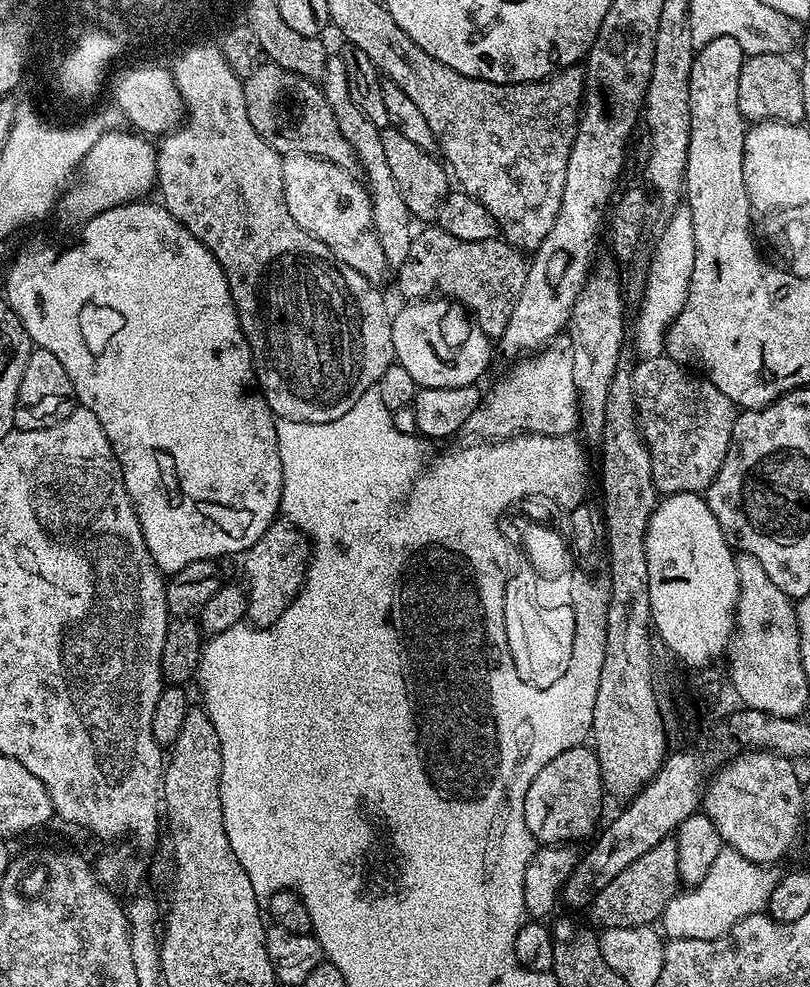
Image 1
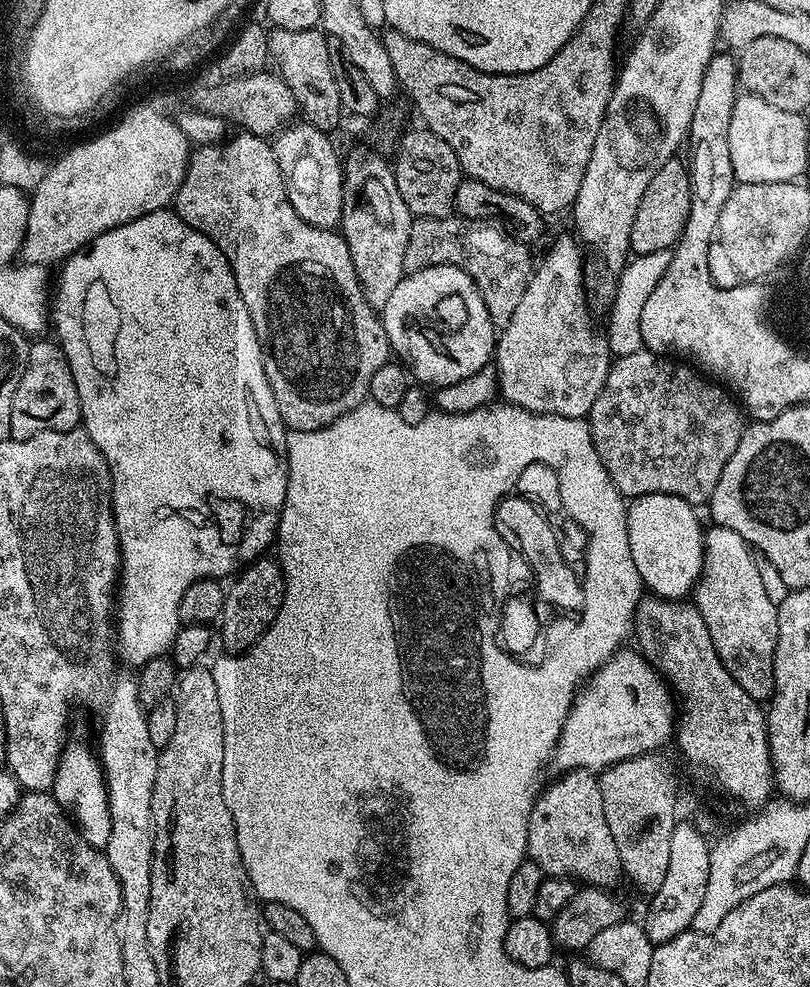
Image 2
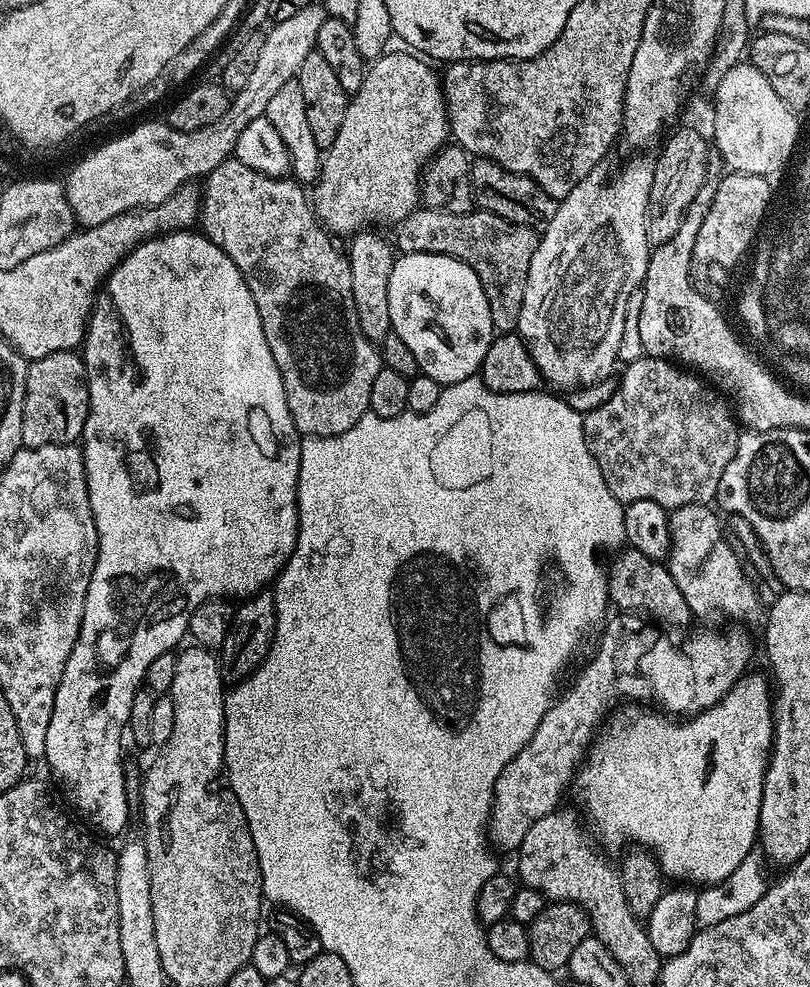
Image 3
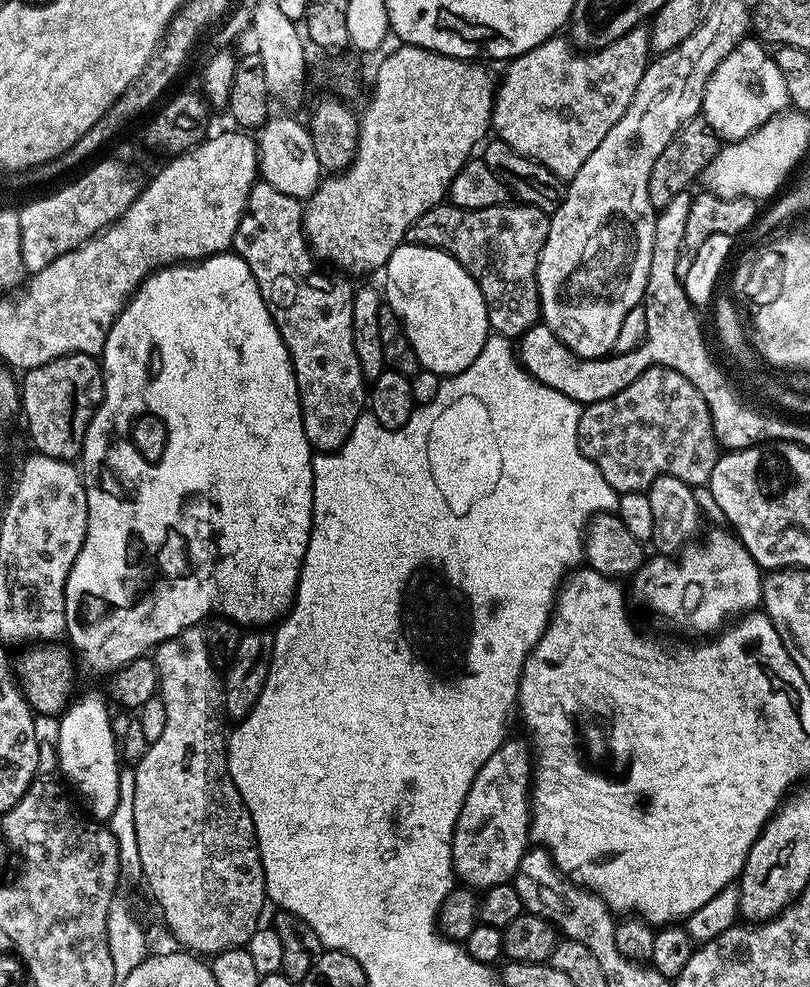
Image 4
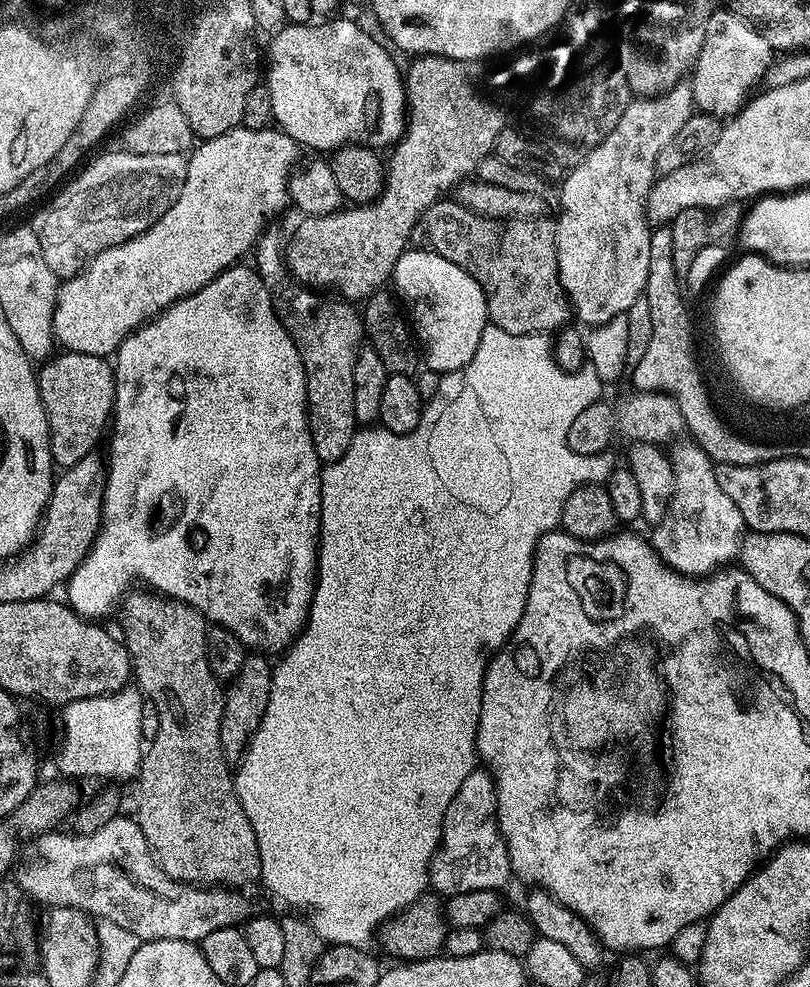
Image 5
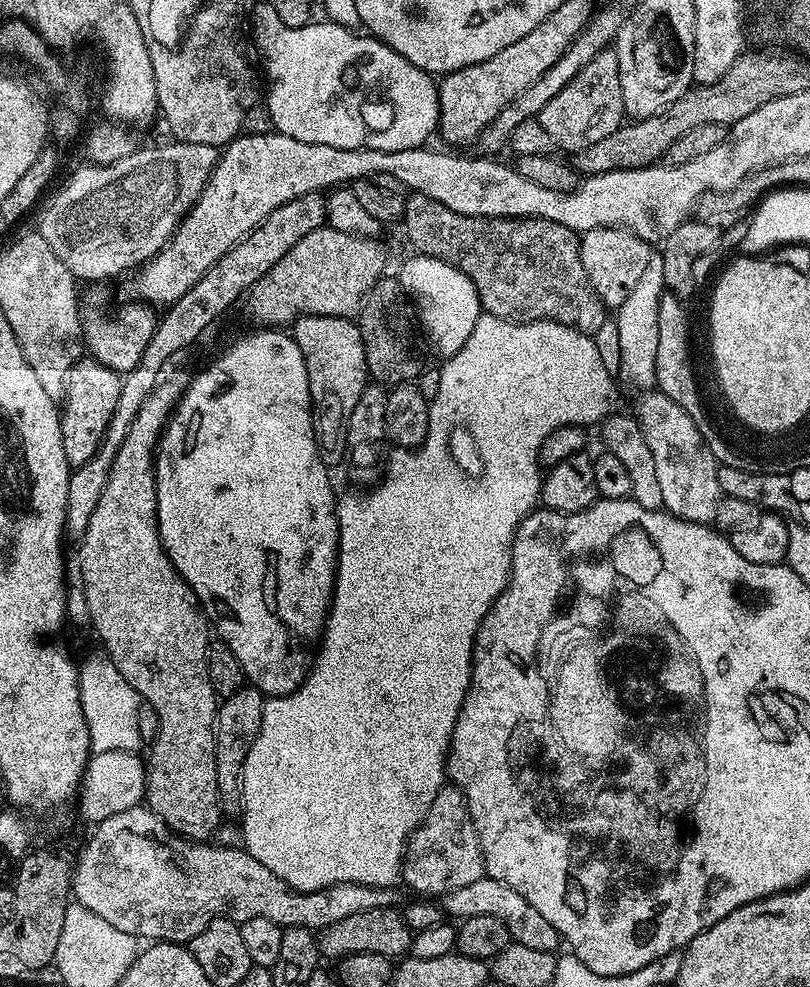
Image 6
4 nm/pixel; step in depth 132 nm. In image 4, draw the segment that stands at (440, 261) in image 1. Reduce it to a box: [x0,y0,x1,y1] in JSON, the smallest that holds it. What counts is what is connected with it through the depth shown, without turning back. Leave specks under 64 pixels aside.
[406,202,549,338]

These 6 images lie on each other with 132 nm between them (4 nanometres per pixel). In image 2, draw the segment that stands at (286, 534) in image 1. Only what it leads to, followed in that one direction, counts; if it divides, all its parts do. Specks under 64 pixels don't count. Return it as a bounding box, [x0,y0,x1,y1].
[218,558,284,654]

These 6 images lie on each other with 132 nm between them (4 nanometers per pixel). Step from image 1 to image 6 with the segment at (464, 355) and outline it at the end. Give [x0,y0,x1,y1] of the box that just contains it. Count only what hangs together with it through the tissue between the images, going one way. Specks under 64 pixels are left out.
[398,254,482,358]

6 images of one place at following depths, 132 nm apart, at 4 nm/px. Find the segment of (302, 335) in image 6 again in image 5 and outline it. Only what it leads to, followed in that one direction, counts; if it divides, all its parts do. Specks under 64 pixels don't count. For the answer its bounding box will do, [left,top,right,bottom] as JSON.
[254,230,364,464]

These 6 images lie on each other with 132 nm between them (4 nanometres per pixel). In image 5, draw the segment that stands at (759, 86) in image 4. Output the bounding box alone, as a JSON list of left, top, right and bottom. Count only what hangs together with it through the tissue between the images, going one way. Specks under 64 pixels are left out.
[690,10,774,118]

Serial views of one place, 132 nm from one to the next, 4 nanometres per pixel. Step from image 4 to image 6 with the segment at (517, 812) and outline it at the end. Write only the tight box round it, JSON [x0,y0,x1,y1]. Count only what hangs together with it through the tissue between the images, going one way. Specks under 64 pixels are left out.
[403,782,485,898]

